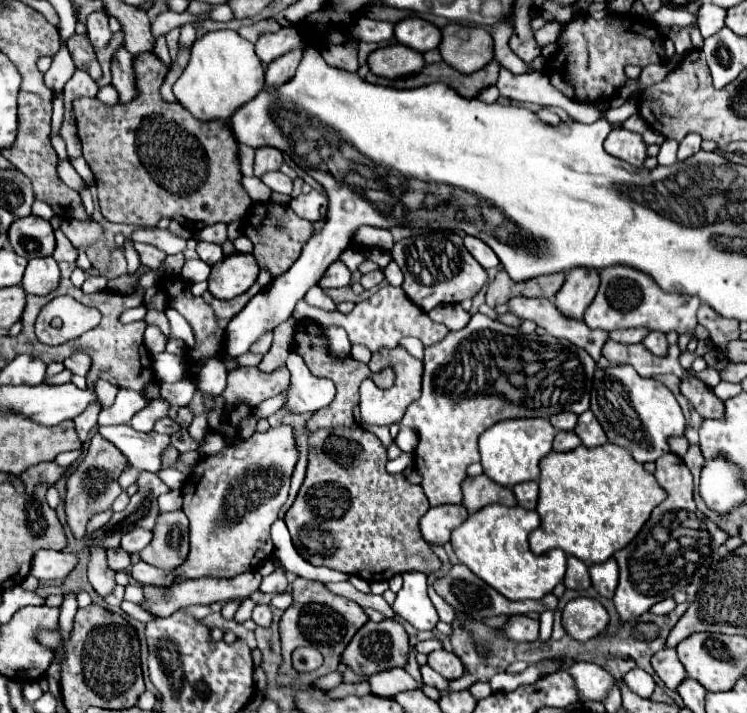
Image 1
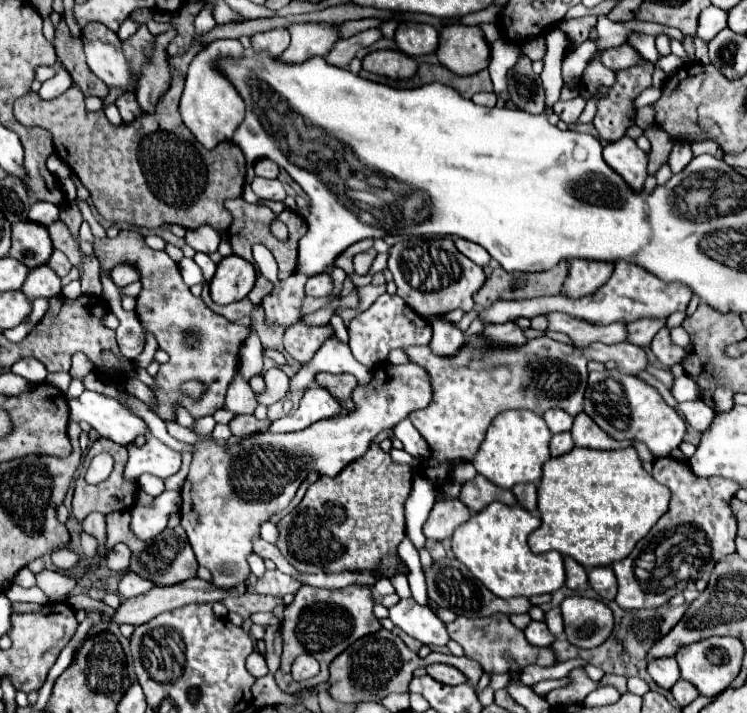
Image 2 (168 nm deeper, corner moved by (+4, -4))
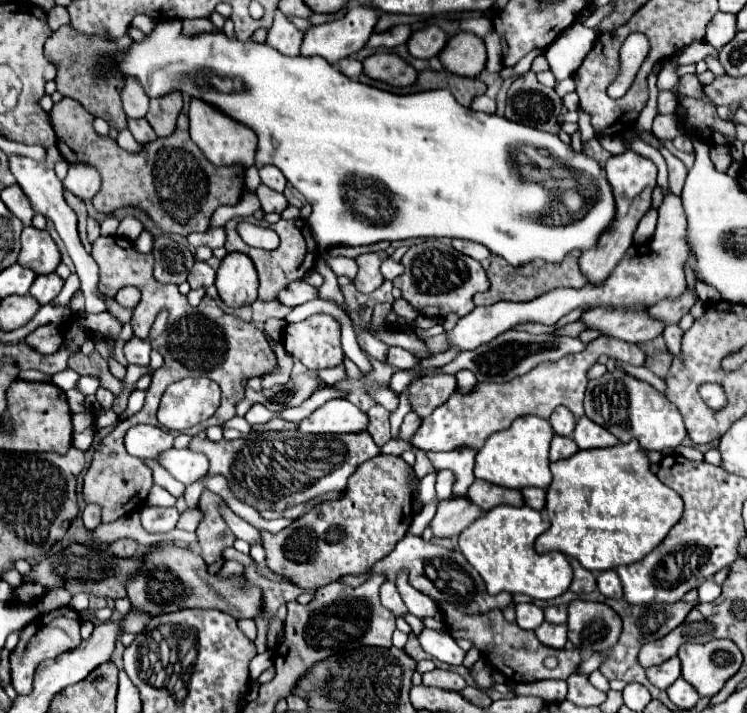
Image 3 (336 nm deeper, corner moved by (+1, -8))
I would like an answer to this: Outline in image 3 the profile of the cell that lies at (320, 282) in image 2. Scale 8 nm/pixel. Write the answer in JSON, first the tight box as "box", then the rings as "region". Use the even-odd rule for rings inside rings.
{"box":[277,281,317,307],"region":[[[297,281],[297,283],[291,283],[285,291],[281,291],[281,295],[277,297],[283,305],[289,305],[289,307],[297,307],[301,303],[307,303],[311,299],[317,297],[317,287],[305,283],[305,281]]]}

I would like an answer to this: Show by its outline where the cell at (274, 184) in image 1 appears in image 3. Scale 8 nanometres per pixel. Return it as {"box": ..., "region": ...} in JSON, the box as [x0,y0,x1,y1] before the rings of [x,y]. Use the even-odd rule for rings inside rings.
{"box":[257,183,289,213],"region":[[[263,183],[257,187],[257,197],[259,197],[259,201],[261,201],[261,209],[263,209],[265,213],[271,213],[271,211],[281,213],[281,211],[289,205],[283,193],[277,193],[277,191],[269,189],[269,187],[263,185]]]}

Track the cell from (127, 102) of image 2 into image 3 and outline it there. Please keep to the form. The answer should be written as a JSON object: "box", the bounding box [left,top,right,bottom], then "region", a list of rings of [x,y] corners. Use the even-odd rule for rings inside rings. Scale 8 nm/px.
{"box":[127,117,157,145],"region":[[[141,117],[141,119],[127,119],[127,127],[129,127],[131,135],[135,137],[135,141],[141,143],[141,145],[145,145],[145,143],[149,143],[149,141],[153,141],[157,137],[153,127],[149,125],[149,121],[145,117]]]}

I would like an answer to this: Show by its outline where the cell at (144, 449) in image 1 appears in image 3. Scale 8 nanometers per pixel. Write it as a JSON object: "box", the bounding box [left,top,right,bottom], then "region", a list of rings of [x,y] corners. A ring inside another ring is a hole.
{"box":[157,449,209,485],"region":[[[167,449],[159,455],[157,461],[183,485],[189,485],[199,477],[203,477],[209,467],[205,455],[193,453],[189,449]]]}

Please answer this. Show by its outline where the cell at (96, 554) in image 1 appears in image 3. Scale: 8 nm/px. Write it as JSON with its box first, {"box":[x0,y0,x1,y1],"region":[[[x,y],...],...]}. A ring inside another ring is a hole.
{"box":[83,505,101,529],"region":[[[85,505],[83,523],[87,529],[95,529],[101,523],[101,509],[97,509],[95,505]]]}

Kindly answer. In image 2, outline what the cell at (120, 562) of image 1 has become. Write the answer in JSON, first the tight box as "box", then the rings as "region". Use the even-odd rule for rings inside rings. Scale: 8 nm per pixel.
{"box":[106,543,130,571],"region":[[[118,543],[106,557],[106,567],[112,571],[126,571],[128,563],[130,563],[130,549],[122,543]]]}

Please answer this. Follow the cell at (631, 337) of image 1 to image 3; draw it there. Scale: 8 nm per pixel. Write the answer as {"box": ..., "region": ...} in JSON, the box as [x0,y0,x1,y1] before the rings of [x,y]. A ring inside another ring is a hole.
{"box":[649,291,695,325],"region":[[[687,291],[685,295],[681,295],[681,299],[673,299],[673,301],[657,303],[657,307],[649,307],[649,315],[661,321],[663,325],[677,325],[679,319],[693,307],[693,303],[695,303],[695,295]]]}

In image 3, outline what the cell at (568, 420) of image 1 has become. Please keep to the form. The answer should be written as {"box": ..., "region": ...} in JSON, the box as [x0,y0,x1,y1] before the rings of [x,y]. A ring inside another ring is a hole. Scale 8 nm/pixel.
{"box":[549,407,575,437],"region":[[[557,407],[549,419],[553,431],[557,435],[565,435],[565,437],[571,437],[573,435],[573,429],[575,429],[575,417],[573,413],[567,409],[567,407]]]}

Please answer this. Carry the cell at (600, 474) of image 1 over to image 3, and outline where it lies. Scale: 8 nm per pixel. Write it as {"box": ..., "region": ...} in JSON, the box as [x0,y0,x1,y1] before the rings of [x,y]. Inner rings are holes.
{"box":[535,439,683,571],"region":[[[635,439],[627,445],[621,443],[619,447],[579,451],[569,459],[551,463],[551,473],[553,481],[547,487],[545,503],[545,513],[551,521],[551,527],[537,537],[535,549],[537,553],[559,551],[577,559],[583,567],[589,567],[589,571],[615,569],[619,565],[629,565],[637,559],[643,559],[649,551],[653,551],[655,543],[661,543],[661,539],[683,513],[681,497],[649,471],[649,459]]]}

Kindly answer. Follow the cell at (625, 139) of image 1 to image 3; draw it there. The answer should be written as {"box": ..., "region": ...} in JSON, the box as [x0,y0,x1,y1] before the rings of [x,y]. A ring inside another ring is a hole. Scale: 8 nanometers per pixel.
{"box":[579,151,657,285],"region":[[[625,151],[621,155],[609,157],[609,161],[605,163],[605,175],[617,199],[617,219],[613,221],[613,227],[609,227],[609,231],[601,237],[601,243],[597,243],[593,251],[583,251],[579,257],[581,273],[587,277],[591,285],[603,283],[613,273],[613,267],[617,267],[617,263],[623,259],[625,251],[633,243],[633,233],[639,225],[639,219],[651,207],[651,191],[657,181],[657,167],[653,161],[637,155],[635,151]]]}

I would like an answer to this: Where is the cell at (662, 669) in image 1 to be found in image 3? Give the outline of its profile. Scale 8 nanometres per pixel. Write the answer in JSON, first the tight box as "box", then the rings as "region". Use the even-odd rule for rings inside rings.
{"box":[647,657,681,689],"region":[[[673,657],[661,665],[655,665],[655,667],[649,667],[647,669],[647,675],[649,675],[649,681],[657,687],[657,689],[667,689],[673,681],[677,681],[681,677],[681,663],[679,663],[679,657]]]}

